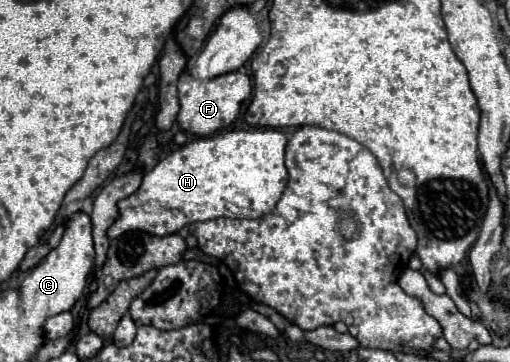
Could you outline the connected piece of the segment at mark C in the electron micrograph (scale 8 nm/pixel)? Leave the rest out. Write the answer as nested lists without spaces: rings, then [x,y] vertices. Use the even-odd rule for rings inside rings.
[[[82,210],[66,216],[64,220],[64,236],[56,248],[50,250],[50,254],[28,272],[26,280],[20,286],[20,330],[22,332],[36,332],[44,326],[48,316],[66,312],[74,306],[74,302],[80,298],[82,290],[86,288],[88,274],[92,270],[95,250],[92,244],[92,224],[90,216]]]

